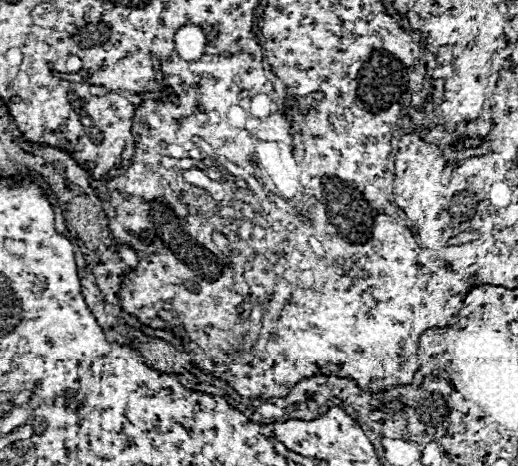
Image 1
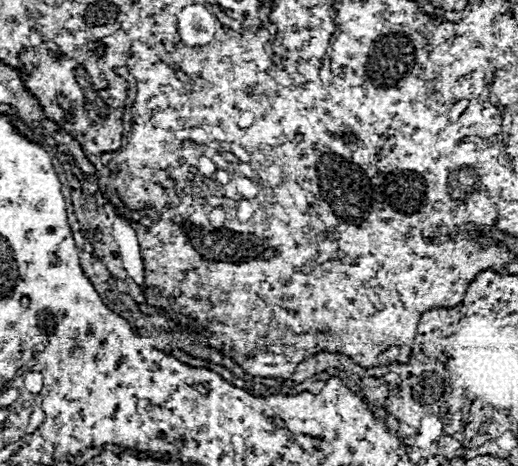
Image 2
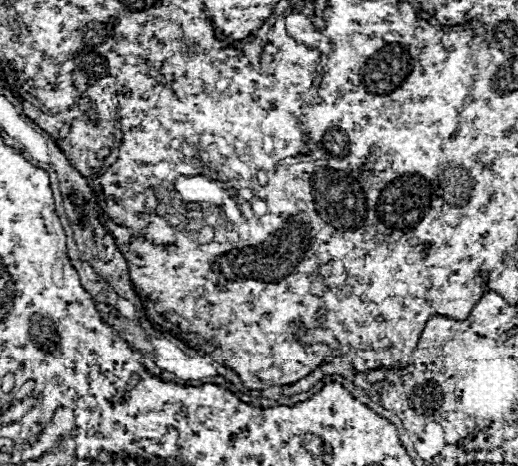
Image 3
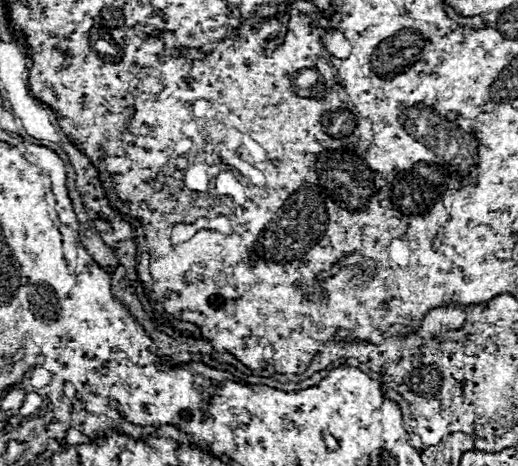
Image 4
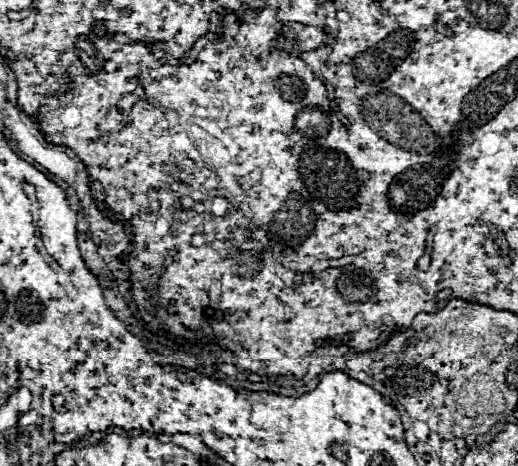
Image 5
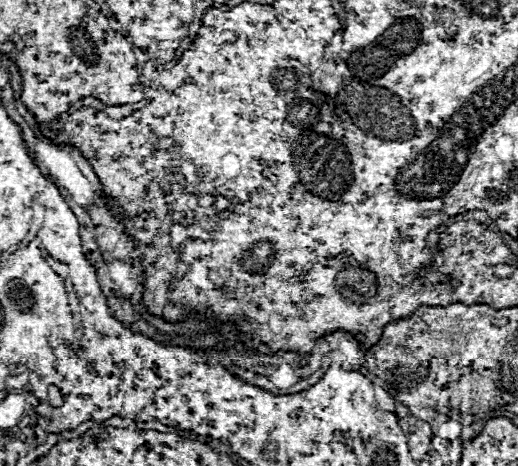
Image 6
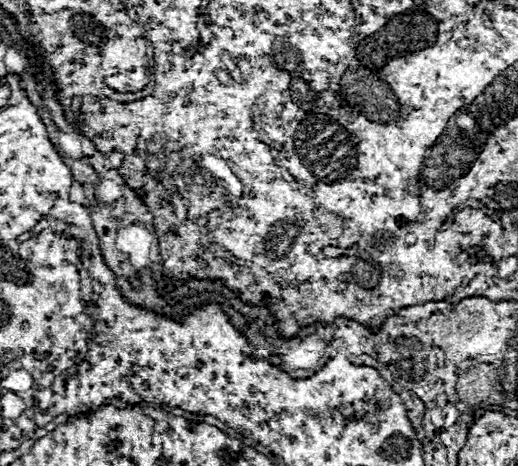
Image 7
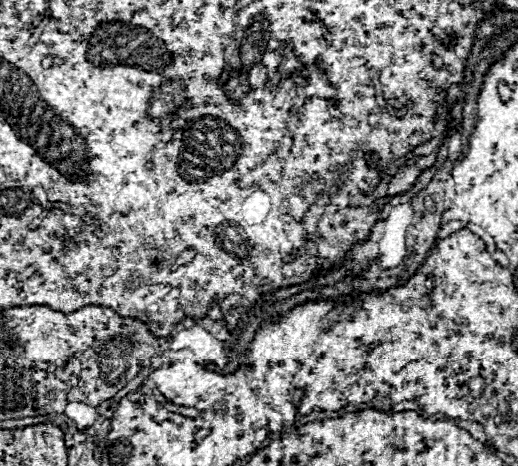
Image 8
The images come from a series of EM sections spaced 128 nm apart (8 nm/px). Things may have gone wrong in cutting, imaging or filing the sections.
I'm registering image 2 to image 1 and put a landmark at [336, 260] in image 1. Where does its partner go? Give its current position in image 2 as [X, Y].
[337, 244]

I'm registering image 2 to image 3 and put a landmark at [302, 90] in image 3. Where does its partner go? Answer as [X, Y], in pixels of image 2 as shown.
[307, 73]

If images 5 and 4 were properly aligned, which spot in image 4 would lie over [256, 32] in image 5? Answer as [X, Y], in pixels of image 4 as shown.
[270, 20]

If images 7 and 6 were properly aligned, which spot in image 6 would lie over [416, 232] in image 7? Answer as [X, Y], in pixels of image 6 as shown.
[407, 239]

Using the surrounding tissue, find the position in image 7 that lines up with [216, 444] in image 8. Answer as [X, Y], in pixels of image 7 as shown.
[307, 436]

